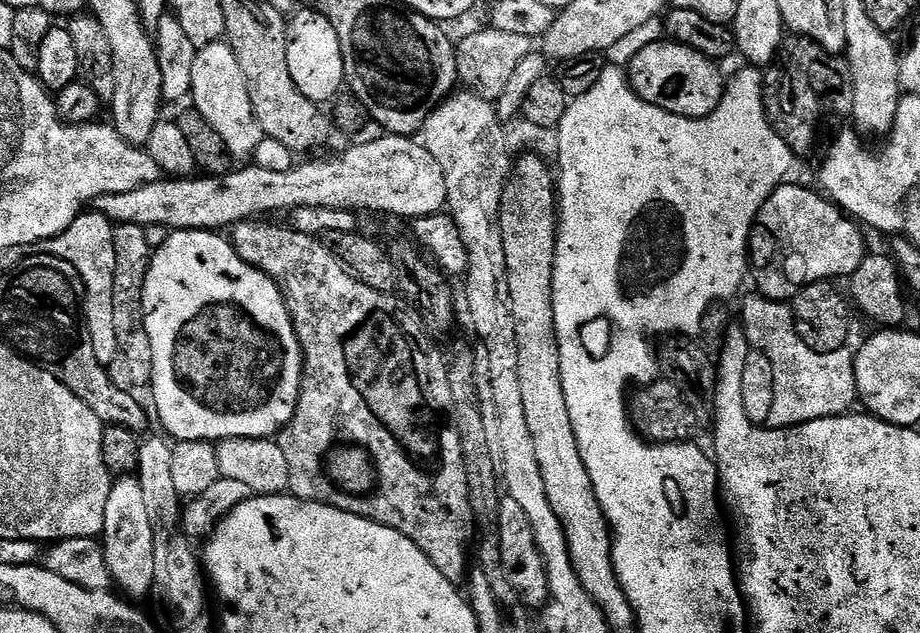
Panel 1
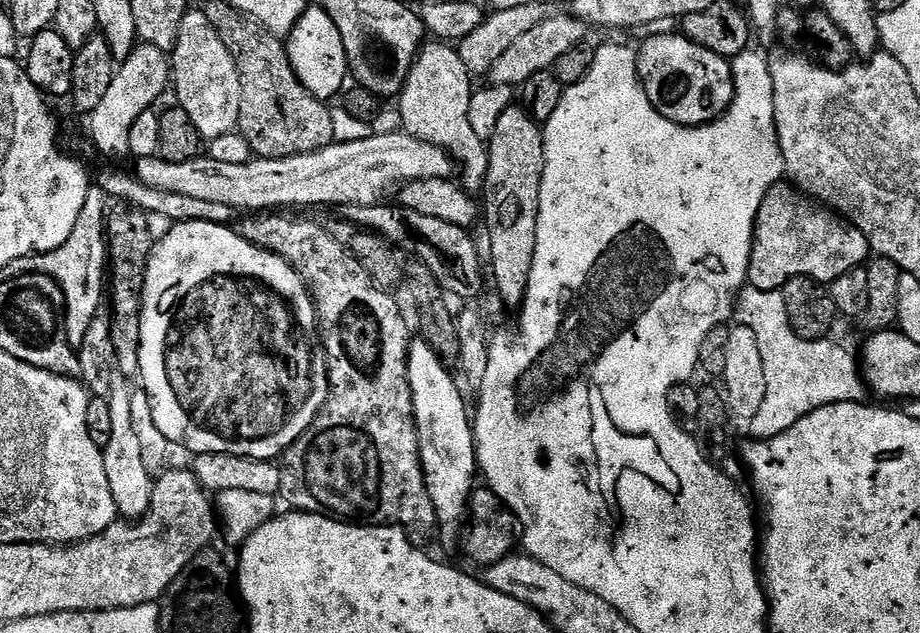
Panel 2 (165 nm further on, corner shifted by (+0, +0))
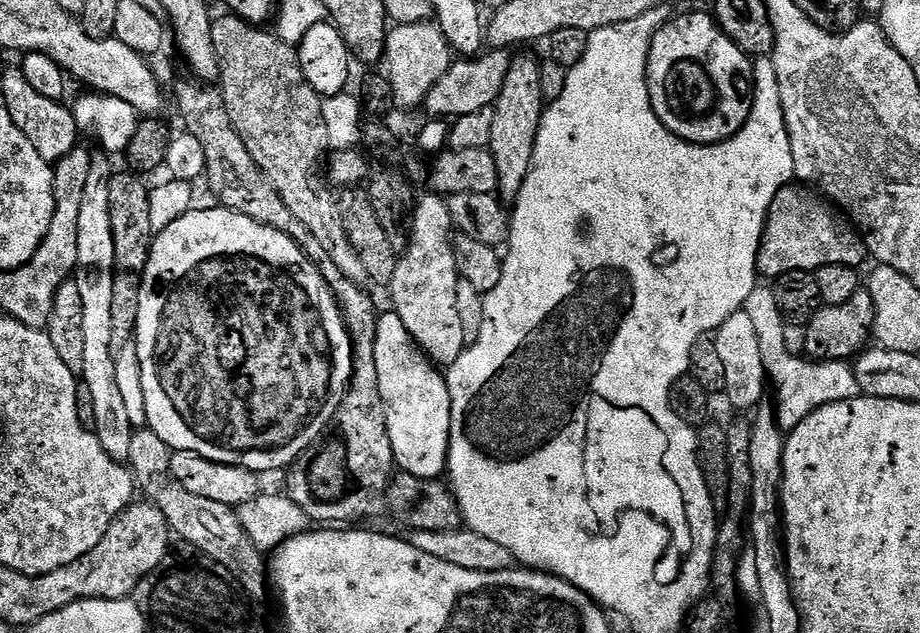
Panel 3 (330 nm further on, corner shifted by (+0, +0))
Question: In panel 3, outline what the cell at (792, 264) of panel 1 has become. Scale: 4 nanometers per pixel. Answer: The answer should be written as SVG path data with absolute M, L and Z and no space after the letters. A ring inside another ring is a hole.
M789 186L774 194L756 259L756 270L761 277L775 278L787 272L815 273L822 266L859 269L863 260L866 260L866 249L860 233L851 223L841 219L815 191L804 186Z

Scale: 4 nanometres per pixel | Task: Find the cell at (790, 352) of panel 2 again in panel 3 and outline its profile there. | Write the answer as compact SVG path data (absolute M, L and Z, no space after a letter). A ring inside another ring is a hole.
M758 286L746 298L742 309L750 314L750 319L758 334L758 346L762 346L762 362L768 372L767 379L776 387L776 420L785 430L797 428L802 421L814 410L827 404L853 400L861 395L860 387L856 381L856 370L851 363L843 360L813 360L798 354L795 356L787 348L788 340L784 337L786 321L784 315L778 310L778 302L774 298L771 287Z

